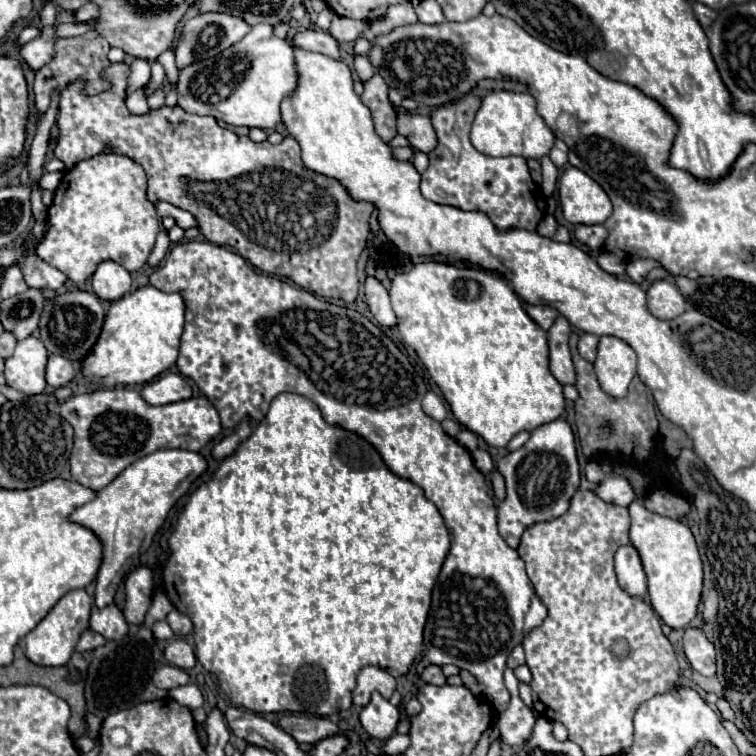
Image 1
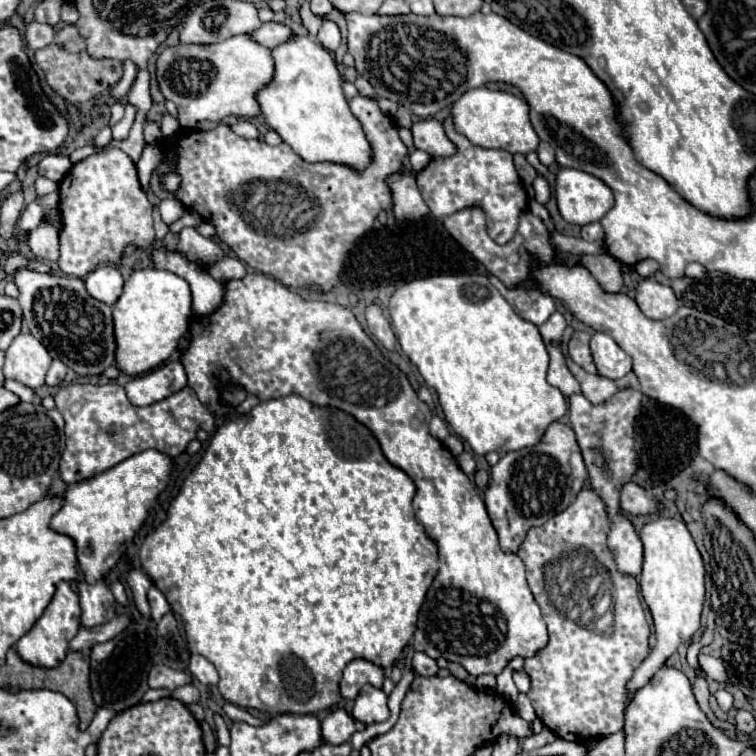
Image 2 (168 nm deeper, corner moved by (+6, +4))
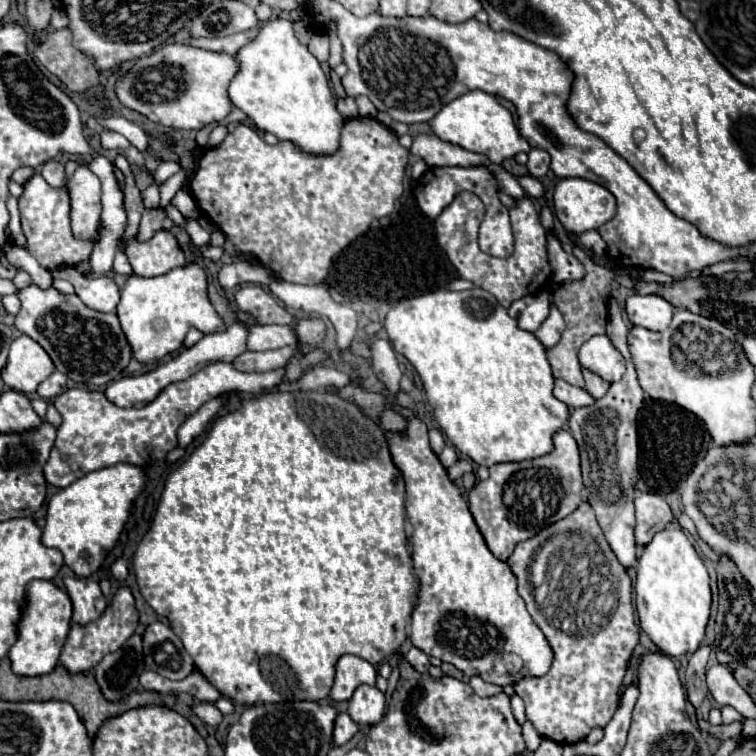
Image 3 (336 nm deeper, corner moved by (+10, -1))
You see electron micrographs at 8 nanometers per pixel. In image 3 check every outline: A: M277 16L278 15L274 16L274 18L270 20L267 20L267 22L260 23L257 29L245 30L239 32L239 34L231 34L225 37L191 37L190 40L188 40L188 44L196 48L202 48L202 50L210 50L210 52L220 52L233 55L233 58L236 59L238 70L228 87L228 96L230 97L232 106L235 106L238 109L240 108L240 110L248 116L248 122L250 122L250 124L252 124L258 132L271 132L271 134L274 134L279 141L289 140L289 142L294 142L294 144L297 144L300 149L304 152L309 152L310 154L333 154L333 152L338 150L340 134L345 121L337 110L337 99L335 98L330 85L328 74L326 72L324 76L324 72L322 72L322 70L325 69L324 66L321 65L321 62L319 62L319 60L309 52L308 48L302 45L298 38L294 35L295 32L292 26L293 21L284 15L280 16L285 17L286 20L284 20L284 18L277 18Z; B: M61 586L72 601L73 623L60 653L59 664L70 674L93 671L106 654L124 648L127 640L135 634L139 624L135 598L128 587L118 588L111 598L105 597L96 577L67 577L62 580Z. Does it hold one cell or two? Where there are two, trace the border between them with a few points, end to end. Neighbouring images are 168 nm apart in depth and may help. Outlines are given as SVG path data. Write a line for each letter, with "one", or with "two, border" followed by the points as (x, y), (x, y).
A: two, border (257, 29), (255, 36), (233, 55)
B: two, border (109, 598), (101, 615), (95, 620), (88, 621), (85, 624), (73, 623)

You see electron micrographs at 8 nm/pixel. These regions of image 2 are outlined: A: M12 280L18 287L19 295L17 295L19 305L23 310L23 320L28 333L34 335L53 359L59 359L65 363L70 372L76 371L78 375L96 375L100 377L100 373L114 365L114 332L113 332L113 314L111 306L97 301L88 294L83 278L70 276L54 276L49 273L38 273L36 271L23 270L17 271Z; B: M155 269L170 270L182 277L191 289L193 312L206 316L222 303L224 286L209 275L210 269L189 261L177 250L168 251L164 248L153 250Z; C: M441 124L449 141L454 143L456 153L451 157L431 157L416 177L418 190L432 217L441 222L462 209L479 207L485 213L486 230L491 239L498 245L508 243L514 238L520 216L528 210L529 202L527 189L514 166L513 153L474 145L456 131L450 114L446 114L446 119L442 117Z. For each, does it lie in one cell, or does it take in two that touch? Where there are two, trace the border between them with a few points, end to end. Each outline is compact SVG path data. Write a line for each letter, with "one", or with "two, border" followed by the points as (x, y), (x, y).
A: one
B: one
C: one

